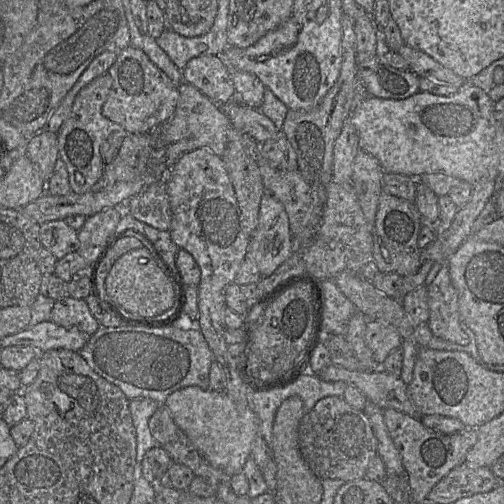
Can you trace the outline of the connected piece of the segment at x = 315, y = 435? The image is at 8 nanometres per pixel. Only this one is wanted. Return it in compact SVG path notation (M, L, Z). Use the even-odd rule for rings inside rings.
M338 396L322 398L306 412L298 427L298 445L303 458L321 480L329 478L349 482L364 478L370 461L378 454L377 439L364 411L353 408Z

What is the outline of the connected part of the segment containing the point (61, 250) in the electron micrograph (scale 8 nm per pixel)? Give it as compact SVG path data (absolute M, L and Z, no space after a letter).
M53 220L40 225L39 234L42 247L50 251L57 260L78 250L78 231L64 220Z

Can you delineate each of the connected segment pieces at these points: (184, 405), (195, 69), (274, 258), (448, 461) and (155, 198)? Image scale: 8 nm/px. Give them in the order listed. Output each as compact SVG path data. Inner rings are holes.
M187 386L172 392L165 406L175 423L213 467L228 476L242 471L251 456L252 443L259 434L259 419L250 405L239 405L225 391Z
M200 56L188 61L183 80L199 89L216 104L233 100L236 94L232 78L220 56Z
M264 193L258 225L251 236L248 257L257 265L262 277L269 277L292 252L289 218L283 204L270 193Z
M384 409L383 416L389 435L409 475L411 498L418 503L424 503L431 489L452 469L464 463L468 451L477 442L477 428L466 428L450 434L453 429L433 430L426 427L420 418L395 409Z
M157 180L121 207L136 220L158 230L169 231L171 209L166 189L166 180Z

